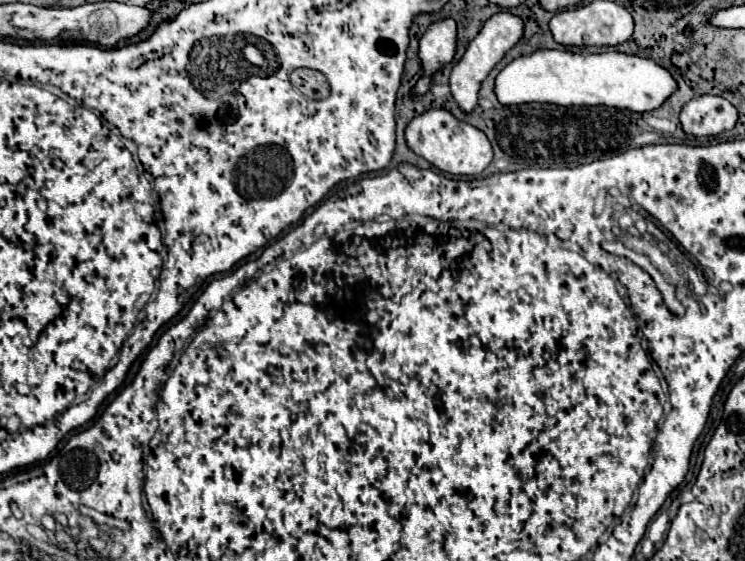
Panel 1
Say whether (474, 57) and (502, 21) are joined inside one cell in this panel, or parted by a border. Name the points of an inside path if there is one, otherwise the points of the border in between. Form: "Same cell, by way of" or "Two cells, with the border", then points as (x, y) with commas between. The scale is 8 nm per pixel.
Same cell, by way of (476, 57), (487, 43)

